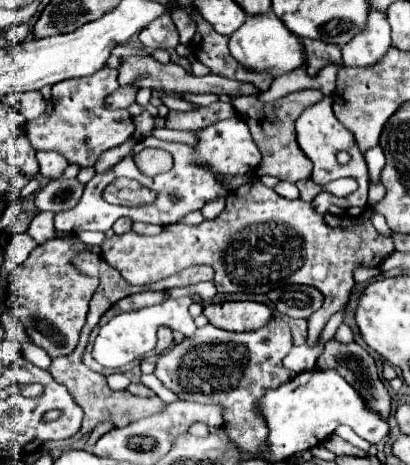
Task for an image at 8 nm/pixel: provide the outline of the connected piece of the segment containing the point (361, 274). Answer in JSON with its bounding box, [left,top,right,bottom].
[354,267,382,283]

